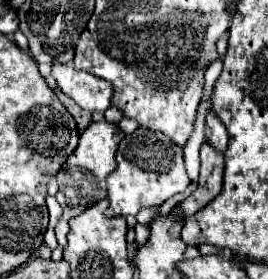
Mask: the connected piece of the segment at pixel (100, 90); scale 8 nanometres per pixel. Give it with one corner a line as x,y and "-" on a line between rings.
52,66
50,74
56,82
56,88
70,96
82,110
104,112
110,106
110,82
68,66

